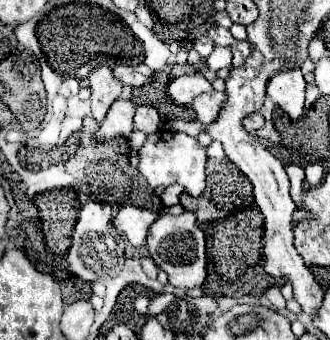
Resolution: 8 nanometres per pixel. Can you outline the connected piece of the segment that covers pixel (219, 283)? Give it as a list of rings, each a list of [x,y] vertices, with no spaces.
[[[207,159],[206,188],[201,197],[181,193],[181,205],[197,213],[199,227],[207,237],[207,279],[203,293],[219,297],[255,295],[261,297],[269,287],[279,285],[277,279],[265,273],[263,263],[263,215],[253,199],[251,183],[229,159]]]

